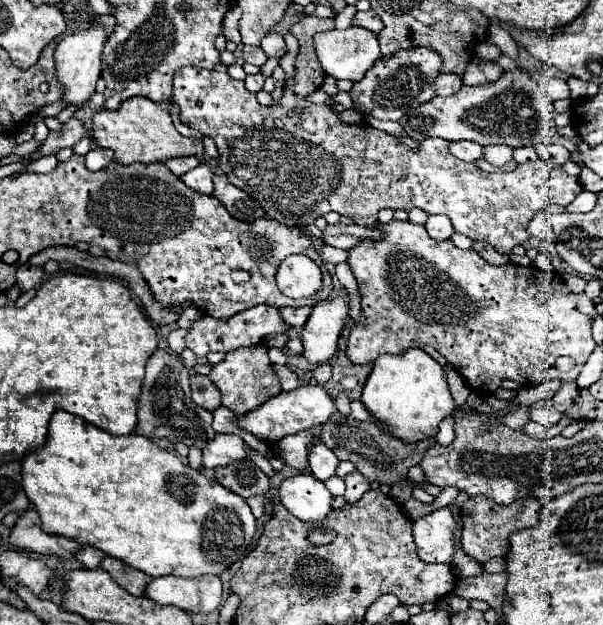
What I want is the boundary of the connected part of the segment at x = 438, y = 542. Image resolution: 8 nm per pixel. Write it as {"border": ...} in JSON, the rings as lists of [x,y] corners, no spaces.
{"border":[[[449,508],[435,510],[413,522],[413,538],[423,562],[451,564],[455,556],[453,534],[459,528]]]}

